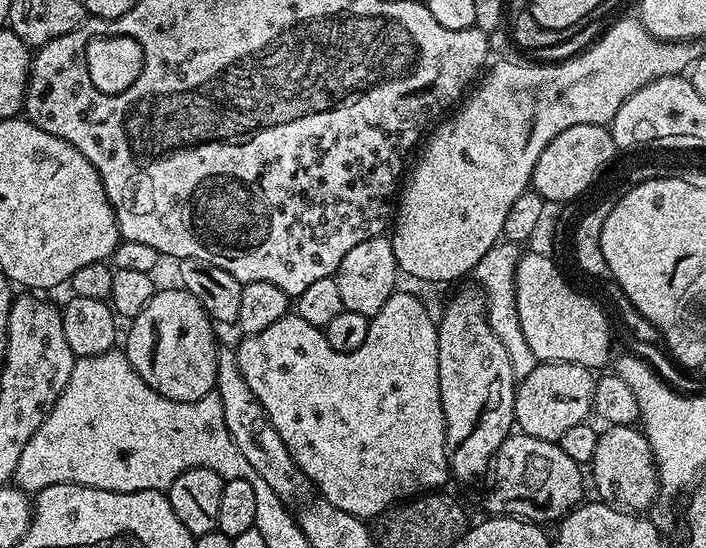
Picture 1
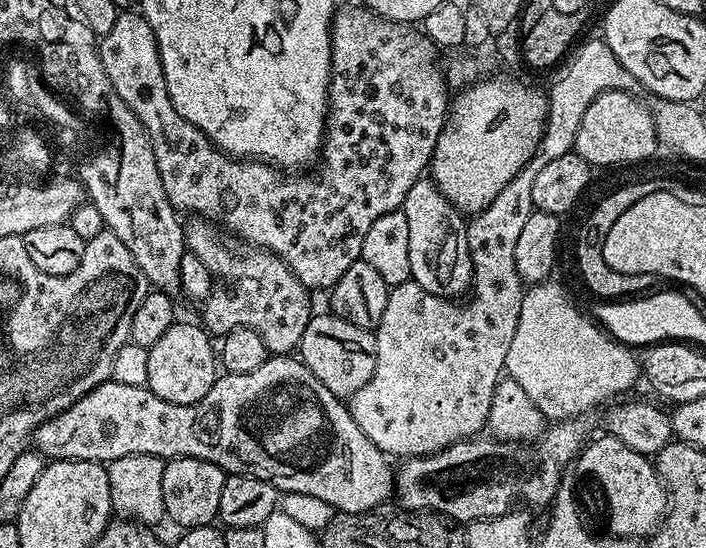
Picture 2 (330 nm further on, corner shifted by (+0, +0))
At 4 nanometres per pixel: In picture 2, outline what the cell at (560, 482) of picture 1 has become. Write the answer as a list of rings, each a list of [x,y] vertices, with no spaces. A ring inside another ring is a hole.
[[[292,354],[269,355],[268,360],[262,362],[262,366],[258,366],[258,370],[250,370],[246,374],[229,372],[217,375],[214,386],[210,386],[210,391],[206,393],[206,398],[193,404],[166,402],[158,398],[158,394],[154,394],[147,386],[126,386],[117,380],[108,380],[94,390],[90,390],[82,398],[78,398],[74,406],[62,410],[57,416],[38,426],[34,433],[34,448],[41,456],[52,460],[89,460],[95,464],[111,462],[127,456],[158,456],[165,462],[177,456],[193,456],[218,466],[226,474],[262,478],[262,482],[270,482],[270,486],[274,486],[281,494],[293,492],[296,496],[309,496],[312,500],[321,500],[336,512],[370,512],[379,509],[387,501],[384,499],[387,496],[391,497],[394,492],[394,468],[393,465],[388,465],[389,457],[381,448],[374,446],[374,442],[370,442],[366,434],[362,434],[358,422],[354,422],[349,405],[341,397],[330,394],[330,390],[326,390],[326,386],[322,386],[322,382],[314,378],[314,374],[304,365],[304,361]]]

